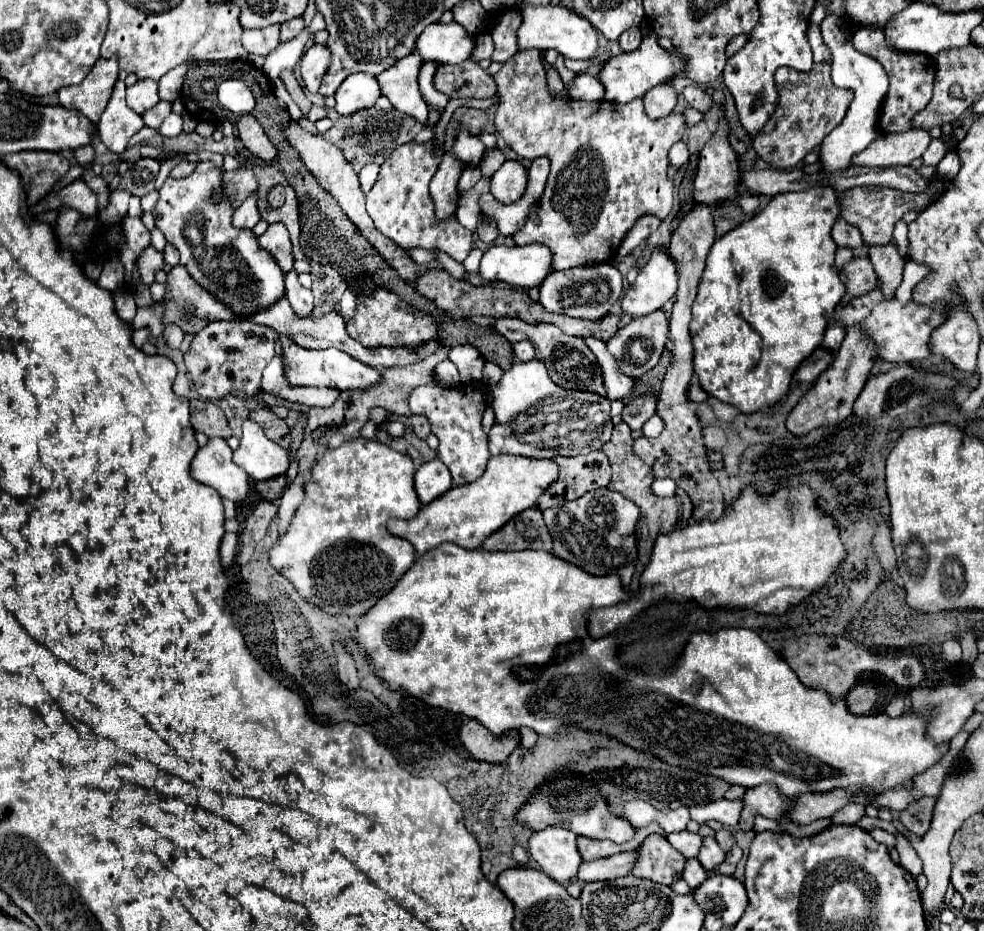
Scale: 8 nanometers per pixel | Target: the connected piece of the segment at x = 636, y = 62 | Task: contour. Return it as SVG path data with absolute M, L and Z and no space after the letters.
M649 33L643 43L629 53L619 53L611 57L601 69L601 83L605 87L605 101L613 103L631 103L633 99L643 97L649 89L659 83L667 83L677 77L687 77L687 59L681 57L677 47L663 49L657 45L657 35Z

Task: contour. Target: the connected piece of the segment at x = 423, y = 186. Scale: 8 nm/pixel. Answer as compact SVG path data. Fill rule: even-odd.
M405 143L397 147L381 165L379 179L367 193L367 213L371 215L375 227L399 247L439 249L462 263L473 248L472 232L467 231L455 219L455 215L447 217L445 221L435 219L435 207L429 195L429 181L435 175L441 159L433 157L431 149L431 143Z

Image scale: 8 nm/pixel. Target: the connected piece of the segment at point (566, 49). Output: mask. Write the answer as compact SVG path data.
M521 5L521 11L523 11L523 23L517 33L519 49L557 49L567 59L593 59L595 57L597 47L599 47L597 31L593 29L593 25L587 19L575 15L573 11L569 11L567 7L561 7L561 5L557 5L557 7Z

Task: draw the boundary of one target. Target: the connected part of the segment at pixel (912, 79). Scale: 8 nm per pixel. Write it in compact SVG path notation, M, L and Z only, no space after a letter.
M859 27L853 35L853 45L857 49L873 55L879 59L879 63L885 67L885 73L889 75L889 91L881 107L881 117L879 117L879 129L885 133L901 133L911 129L911 119L917 111L925 109L925 105L931 101L933 95L933 79L935 79L935 59L929 55L919 55L919 53L897 53L897 51L887 51L883 43L883 31L881 29L871 29L871 27Z

